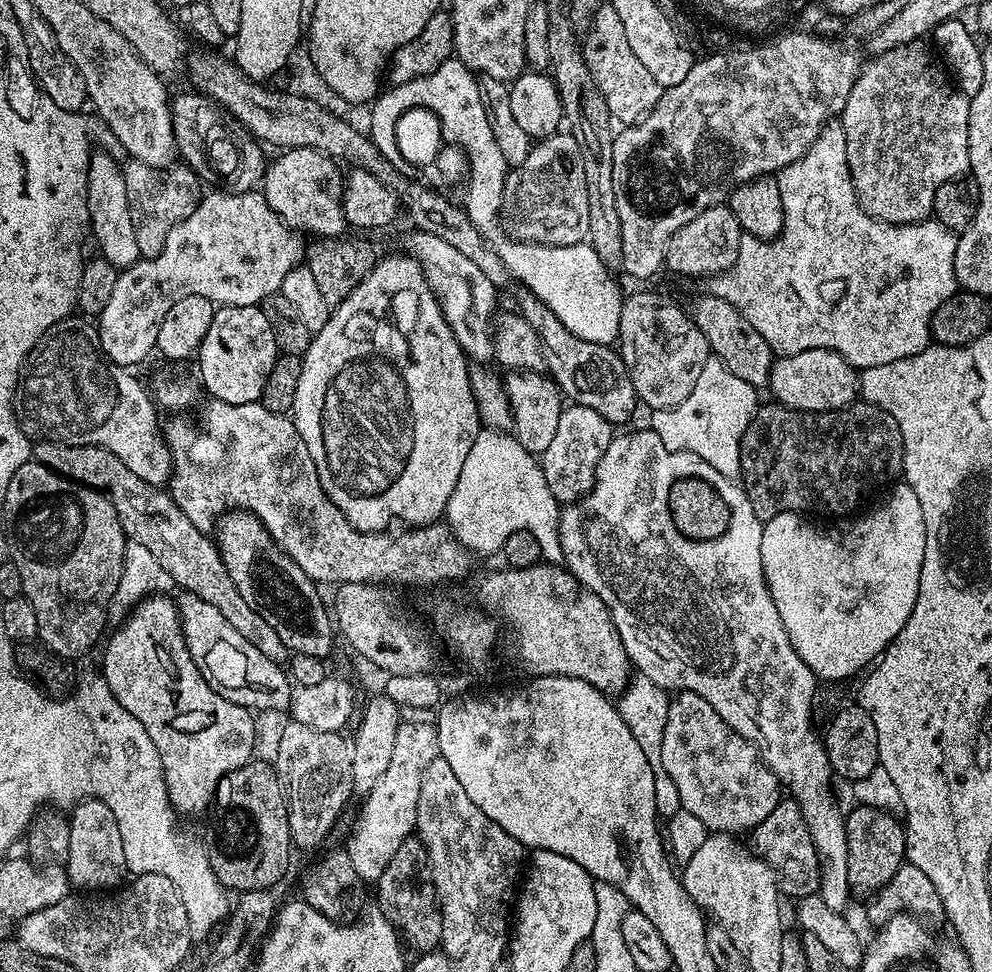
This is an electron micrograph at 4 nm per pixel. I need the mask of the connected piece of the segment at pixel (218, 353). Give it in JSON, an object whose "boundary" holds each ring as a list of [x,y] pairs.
{"boundary":[[[220,306],[214,314],[214,322],[210,322],[210,330],[206,330],[206,338],[202,338],[198,353],[200,380],[213,400],[254,404],[259,401],[262,386],[266,386],[266,374],[270,374],[277,355],[274,330],[270,330],[263,307]]]}

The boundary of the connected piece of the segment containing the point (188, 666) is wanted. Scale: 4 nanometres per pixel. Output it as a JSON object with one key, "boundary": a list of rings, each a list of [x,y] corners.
{"boundary":[[[157,594],[155,596],[147,596],[146,599],[140,601],[135,608],[132,609],[127,620],[119,625],[120,628],[112,637],[107,637],[104,648],[104,669],[102,675],[104,681],[110,686],[110,690],[114,694],[114,698],[118,702],[122,702],[122,706],[126,710],[130,710],[130,714],[134,714],[134,718],[138,718],[138,722],[142,722],[142,726],[146,726],[146,734],[150,734],[150,742],[154,742],[154,750],[158,750],[160,761],[162,762],[162,770],[166,778],[166,790],[168,797],[172,803],[172,807],[176,809],[181,817],[184,816],[200,816],[208,807],[213,807],[216,788],[220,784],[223,776],[229,772],[238,770],[253,759],[254,752],[252,747],[256,744],[256,720],[257,717],[251,711],[242,706],[238,706],[234,702],[230,702],[230,698],[222,698],[222,694],[215,692],[206,682],[206,678],[202,678],[202,674],[198,670],[198,666],[194,666],[194,658],[190,658],[190,650],[186,650],[184,645],[184,635],[182,634],[182,626],[180,625],[180,615],[176,609],[175,599],[168,594]]]}

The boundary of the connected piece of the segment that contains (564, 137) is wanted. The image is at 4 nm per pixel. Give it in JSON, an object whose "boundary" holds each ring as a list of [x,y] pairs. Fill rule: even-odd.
{"boundary":[[[557,130],[552,136],[537,139],[533,143],[530,154],[526,154],[526,162],[522,162],[519,168],[513,168],[508,173],[504,189],[502,190],[502,204],[500,206],[500,225],[509,240],[517,240],[519,244],[545,244],[546,246],[574,246],[585,243],[590,226],[590,202],[586,198],[586,173],[582,170],[582,150],[574,139],[571,131]]]}

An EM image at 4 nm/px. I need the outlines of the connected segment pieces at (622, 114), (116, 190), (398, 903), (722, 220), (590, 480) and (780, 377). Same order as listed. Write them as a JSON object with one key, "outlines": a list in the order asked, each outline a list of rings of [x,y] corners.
{"outlines":[[[[611,6],[597,9],[582,43],[586,66],[590,66],[590,74],[594,82],[598,82],[598,90],[602,90],[602,98],[606,98],[613,121],[627,126],[641,120],[656,105],[662,89],[658,82],[654,82],[650,70],[638,62],[634,50],[630,50],[630,42],[626,42],[626,30]]],[[[93,155],[88,161],[88,227],[90,236],[100,243],[99,255],[118,270],[141,259],[138,242],[134,238],[134,222],[130,222],[130,206],[126,202],[126,182],[121,165],[108,156]]],[[[413,834],[398,846],[394,858],[386,865],[382,878],[375,881],[376,900],[385,920],[396,929],[403,947],[412,954],[434,952],[440,948],[442,938],[442,914],[440,902],[436,898],[436,887],[432,881],[432,871],[428,869],[426,846],[419,836]]],[[[715,204],[710,210],[702,210],[698,218],[690,218],[682,230],[674,230],[674,234],[670,234],[670,242],[666,242],[664,247],[663,267],[680,276],[718,276],[734,266],[741,235],[738,218],[734,218],[732,211],[724,204]]],[[[569,403],[558,418],[558,431],[550,446],[539,457],[540,469],[546,474],[546,486],[550,486],[550,494],[561,505],[575,504],[583,500],[596,481],[598,462],[602,454],[606,454],[606,446],[610,446],[614,435],[613,425],[609,424],[598,410],[590,410],[581,404]]],[[[830,348],[802,350],[793,356],[781,355],[773,363],[766,388],[767,391],[772,391],[771,399],[777,404],[783,404],[785,408],[793,408],[799,412],[839,412],[857,399],[858,372],[846,362],[846,358],[842,358]]]]}

